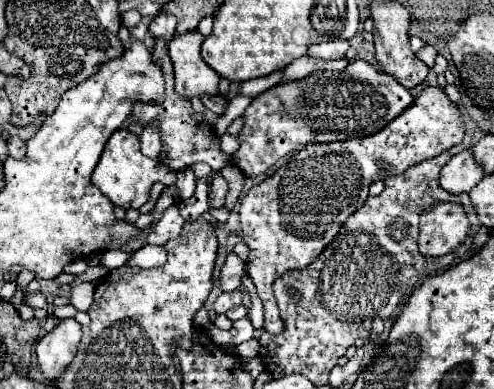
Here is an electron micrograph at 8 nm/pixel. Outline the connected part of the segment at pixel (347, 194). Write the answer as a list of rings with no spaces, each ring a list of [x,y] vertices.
[[[426,87],[414,105],[384,127],[384,131],[364,139],[306,145],[274,175],[254,185],[240,203],[240,225],[242,239],[250,249],[246,273],[264,303],[264,331],[272,335],[284,331],[272,283],[288,271],[308,267],[326,249],[348,215],[364,205],[372,181],[386,179],[390,173],[400,175],[408,167],[458,145],[462,137],[460,109],[442,89]]]

